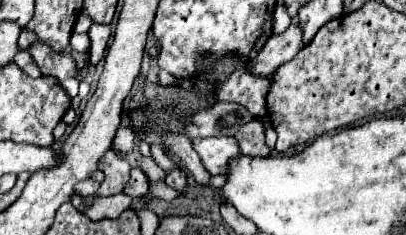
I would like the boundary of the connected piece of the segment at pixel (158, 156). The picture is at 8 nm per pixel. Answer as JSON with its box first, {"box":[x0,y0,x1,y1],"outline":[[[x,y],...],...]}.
{"box":[151,145,177,171],"outline":[[[151,145],[151,151],[153,160],[164,171],[177,168],[176,164],[164,154],[164,151],[160,148],[160,146]]]}

